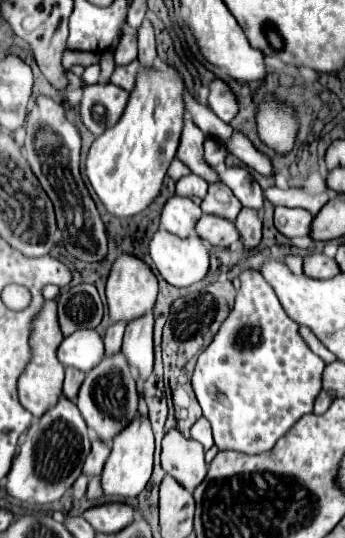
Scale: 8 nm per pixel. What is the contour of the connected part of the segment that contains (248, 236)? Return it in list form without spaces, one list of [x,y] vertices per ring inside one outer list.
[[[242,207],[240,215],[236,219],[236,227],[240,229],[244,247],[252,249],[252,247],[256,247],[260,243],[260,239],[262,239],[262,217],[260,217],[258,209]]]

